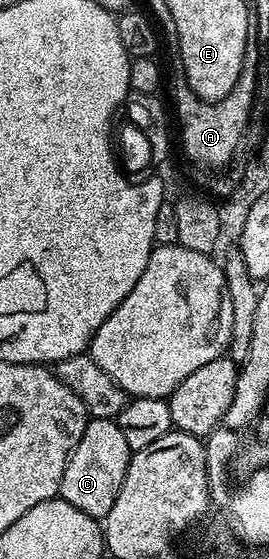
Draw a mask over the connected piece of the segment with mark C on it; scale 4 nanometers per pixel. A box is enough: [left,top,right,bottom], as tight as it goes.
[60,419,130,521]

